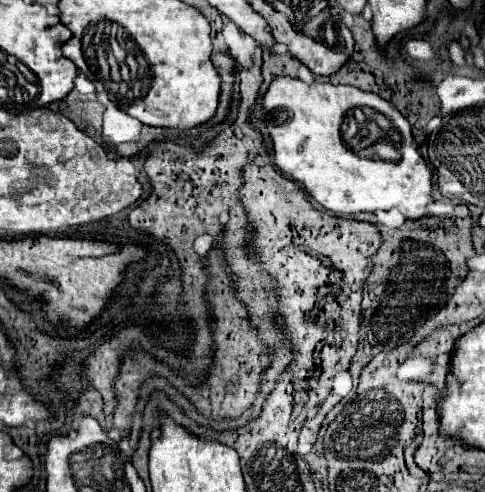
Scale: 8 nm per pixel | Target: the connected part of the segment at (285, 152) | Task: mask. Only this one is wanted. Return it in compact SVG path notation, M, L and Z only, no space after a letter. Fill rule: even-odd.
M273 77L269 89L261 97L261 109L265 117L265 129L269 133L269 139L273 143L273 157L277 169L303 185L303 189L325 209L339 213L339 215L349 215L349 213L373 213L377 209L399 209L407 219L419 219L427 215L427 205L433 201L431 199L431 169L423 161L423 157L417 153L417 149L411 145L413 135L409 121L385 99L381 99L375 93L359 91L357 87L349 85L331 85L331 83L305 83L295 77ZM357 107L371 107L385 117L389 117L391 125L397 129L401 135L401 141L397 145L399 149L399 159L397 161L387 161L387 159L367 159L359 157L351 149L345 147L345 141L341 137L341 123L343 117L357 109Z

